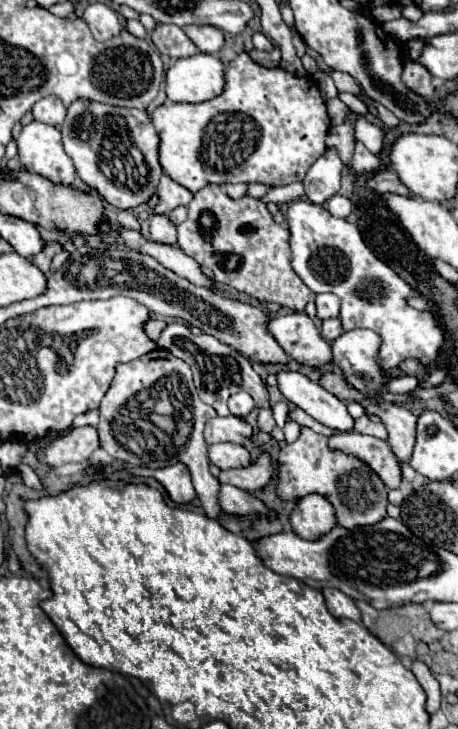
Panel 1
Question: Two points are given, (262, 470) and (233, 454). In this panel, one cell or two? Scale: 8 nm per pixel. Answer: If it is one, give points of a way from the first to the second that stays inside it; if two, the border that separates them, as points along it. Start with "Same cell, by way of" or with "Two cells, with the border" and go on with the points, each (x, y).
Two cells, with the border (221, 470), (249, 467), (251, 465), (251, 462), (254, 461), (254, 457)

